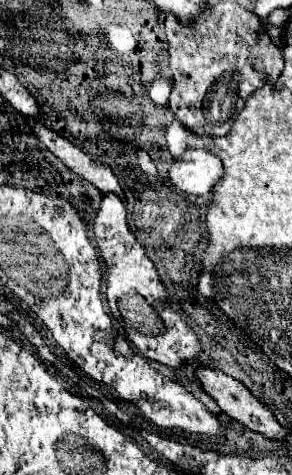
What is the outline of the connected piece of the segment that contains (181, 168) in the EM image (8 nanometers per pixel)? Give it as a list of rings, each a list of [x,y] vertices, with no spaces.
[[[186,149],[170,167],[168,177],[186,195],[210,201],[214,183],[222,177],[222,163],[206,149]]]

